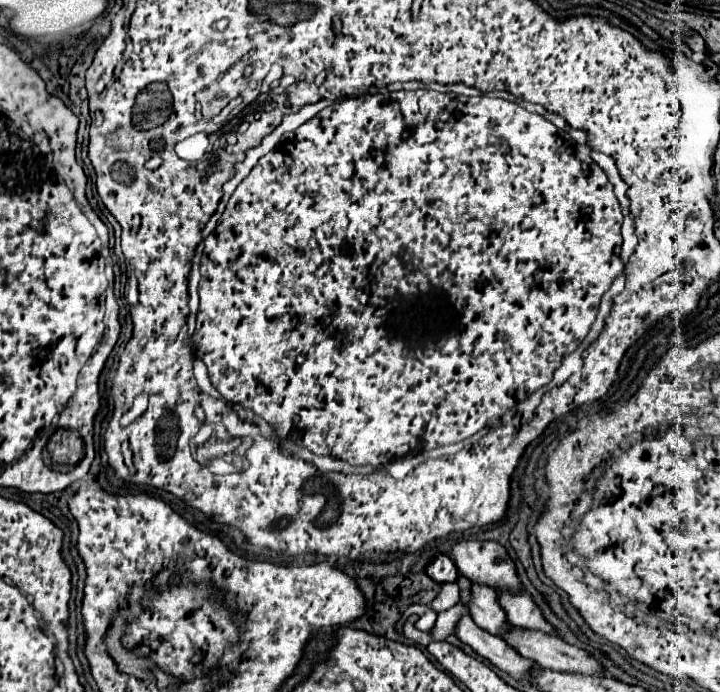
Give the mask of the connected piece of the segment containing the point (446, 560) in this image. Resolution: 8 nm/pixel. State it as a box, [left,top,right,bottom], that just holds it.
[426,553,458,583]

